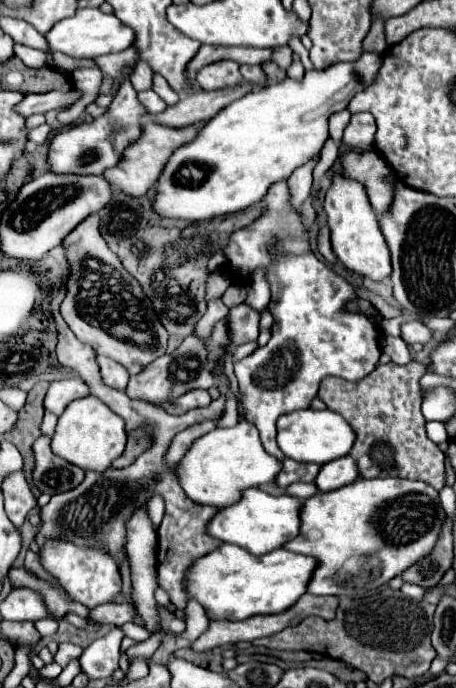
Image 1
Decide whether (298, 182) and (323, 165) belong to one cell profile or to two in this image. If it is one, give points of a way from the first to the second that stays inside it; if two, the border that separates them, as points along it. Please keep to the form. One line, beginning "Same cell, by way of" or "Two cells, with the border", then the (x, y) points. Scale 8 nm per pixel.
Two cells, with the border (313, 193), (313, 171), (314, 168), (317, 166), (317, 163), (320, 161), (319, 155)

